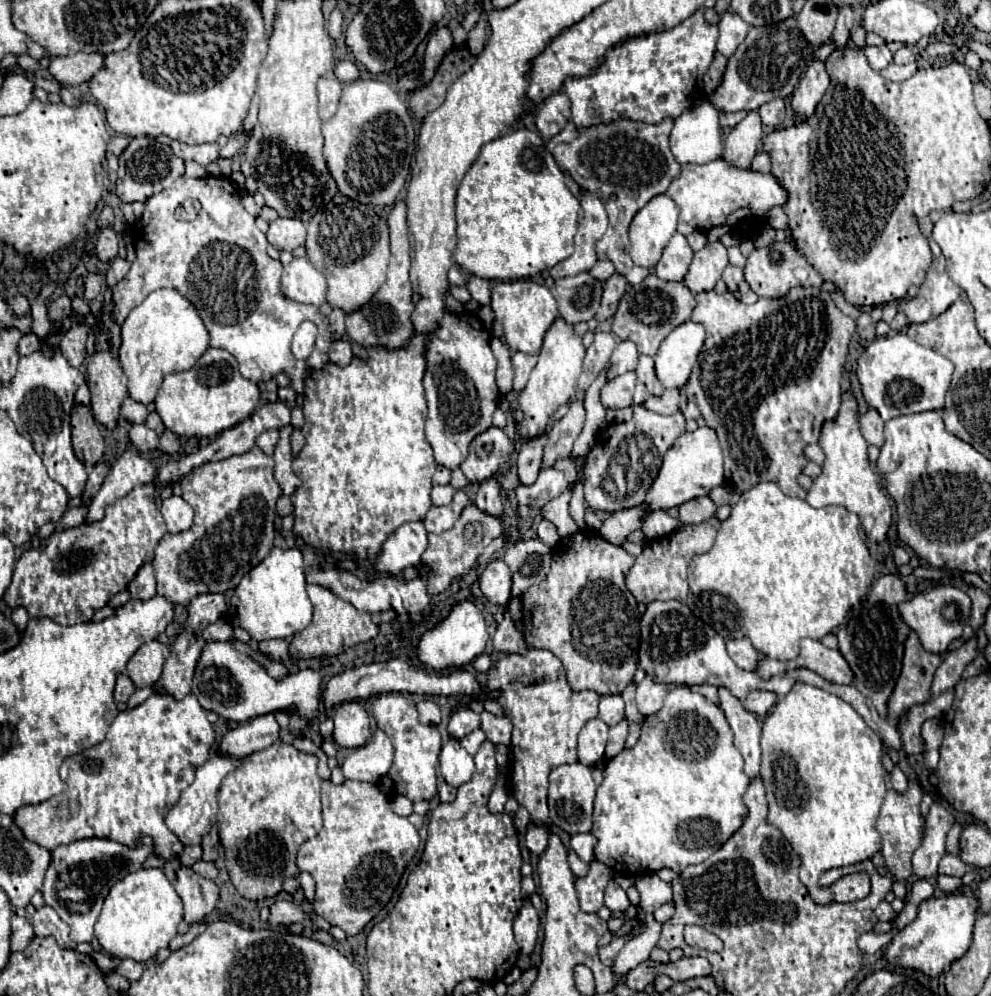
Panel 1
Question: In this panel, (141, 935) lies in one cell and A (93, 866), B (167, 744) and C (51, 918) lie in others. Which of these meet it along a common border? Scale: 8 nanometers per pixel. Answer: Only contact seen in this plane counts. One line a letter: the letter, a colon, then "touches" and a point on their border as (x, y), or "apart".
A: touches (106, 896)
B: touches (166, 875)
C: apart

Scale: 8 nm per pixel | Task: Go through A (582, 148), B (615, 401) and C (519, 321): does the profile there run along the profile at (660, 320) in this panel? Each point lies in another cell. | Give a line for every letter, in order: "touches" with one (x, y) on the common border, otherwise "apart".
A: touches (641, 281)
B: apart
C: apart

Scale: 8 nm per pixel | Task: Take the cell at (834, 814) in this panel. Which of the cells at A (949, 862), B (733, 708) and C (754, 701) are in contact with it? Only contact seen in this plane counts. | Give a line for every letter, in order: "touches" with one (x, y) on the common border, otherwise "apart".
A: apart
B: touches (760, 746)
C: touches (772, 708)

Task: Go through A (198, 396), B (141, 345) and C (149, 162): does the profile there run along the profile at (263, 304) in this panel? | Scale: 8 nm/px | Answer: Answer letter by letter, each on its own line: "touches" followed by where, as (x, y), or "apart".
A: touches (237, 362)
B: touches (185, 298)
C: touches (163, 189)

